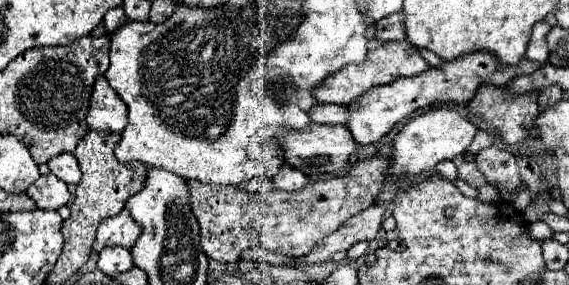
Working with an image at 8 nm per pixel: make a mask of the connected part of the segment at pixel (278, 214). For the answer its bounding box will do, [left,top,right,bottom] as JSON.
[188,156,390,264]

